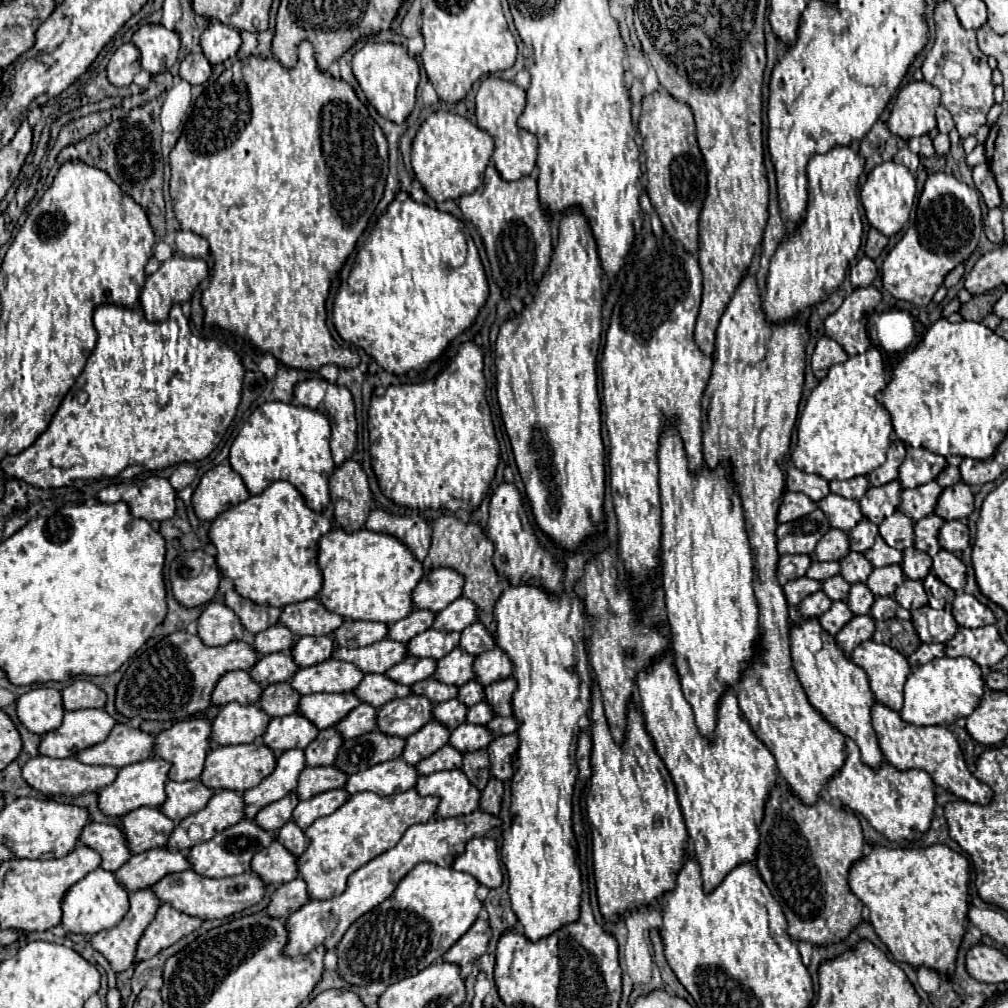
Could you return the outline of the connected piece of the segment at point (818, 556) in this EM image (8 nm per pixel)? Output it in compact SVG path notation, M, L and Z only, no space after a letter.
M831 528L817 544L817 550L811 554L811 558L813 558L813 562L829 562L829 560L841 560L847 554L849 554L847 532Z

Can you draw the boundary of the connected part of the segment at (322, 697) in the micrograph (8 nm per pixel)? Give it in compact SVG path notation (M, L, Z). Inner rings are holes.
M353 692L343 694L307 694L299 698L297 712L313 722L319 730L331 728L359 704Z

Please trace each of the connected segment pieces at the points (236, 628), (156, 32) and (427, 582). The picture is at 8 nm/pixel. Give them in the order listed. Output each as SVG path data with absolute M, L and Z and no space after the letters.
M209 602L197 620L197 634L205 646L225 646L243 638L243 626L223 602Z
M143 24L133 34L133 44L141 50L141 68L151 76L173 66L179 52L179 34L161 24Z
M437 568L425 574L415 586L411 600L419 610L441 612L447 604L461 596L463 578L451 568Z

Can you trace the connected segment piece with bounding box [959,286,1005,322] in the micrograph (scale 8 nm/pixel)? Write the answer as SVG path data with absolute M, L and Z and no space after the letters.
M999 286L991 292L985 292L985 294L977 294L965 306L961 306L959 312L963 314L965 320L981 322L993 310L993 302L997 302L997 298L1001 298L1003 292L1005 292L1005 286Z

